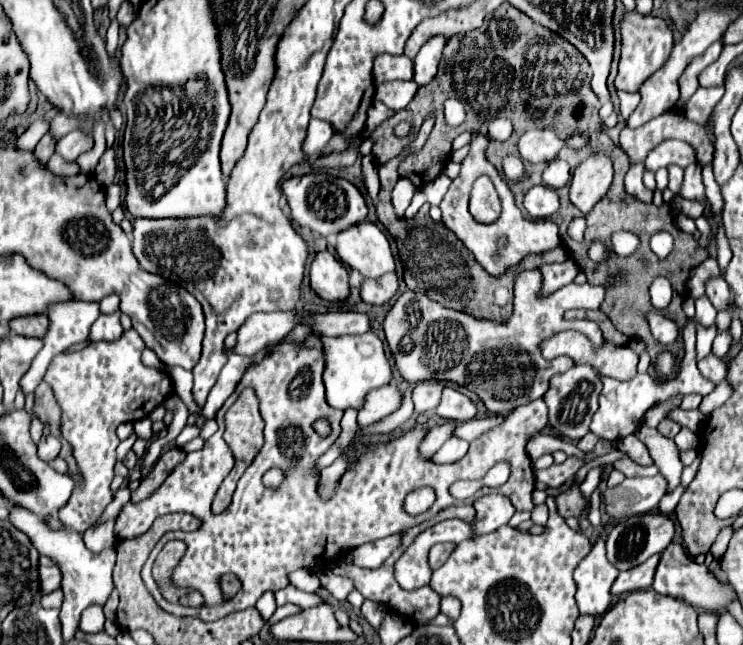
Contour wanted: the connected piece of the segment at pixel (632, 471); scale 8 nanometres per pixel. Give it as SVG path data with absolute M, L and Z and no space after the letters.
M624 458L624 460L614 462L614 468L616 468L618 472L622 472L624 476L632 476L632 478L634 478L634 476L654 476L654 474L660 472L654 464L652 464L652 466L640 466L640 464L636 464L634 460L630 460L630 458Z

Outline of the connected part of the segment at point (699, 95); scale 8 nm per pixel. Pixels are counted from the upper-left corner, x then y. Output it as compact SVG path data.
M722 86L698 88L696 94L686 102L686 117L692 122L705 126L712 108L718 104L722 94L724 94Z

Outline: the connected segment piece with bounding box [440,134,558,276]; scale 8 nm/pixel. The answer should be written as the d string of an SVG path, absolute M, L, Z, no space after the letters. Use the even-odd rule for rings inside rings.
M476 134L472 138L472 142L470 142L470 154L462 162L460 176L456 180L452 180L450 190L442 198L440 210L442 210L442 222L444 222L444 226L448 230L452 230L464 242L464 246L474 254L474 258L492 276L502 276L508 268L518 266L526 256L530 256L530 254L542 254L542 252L548 252L548 250L556 248L558 246L558 226L554 222L550 222L550 220L528 220L528 218L522 216L520 208L514 204L514 192L510 190L510 184L506 180L502 180L502 176L498 174L498 170L494 170L494 166L486 160L486 156L484 156L486 146L488 146L488 138L486 136ZM484 173L490 176L490 180L494 182L494 186L496 186L496 190L500 194L500 200L502 200L502 216L496 222L492 222L492 224L480 224L480 222L476 222L468 209L473 182L478 176Z

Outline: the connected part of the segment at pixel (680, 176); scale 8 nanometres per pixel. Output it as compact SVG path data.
M672 166L668 170L670 170L670 184L668 184L668 188L674 192L674 198L676 198L676 196L680 196L680 186L682 186L682 180L684 180L684 170L676 168L676 166Z

